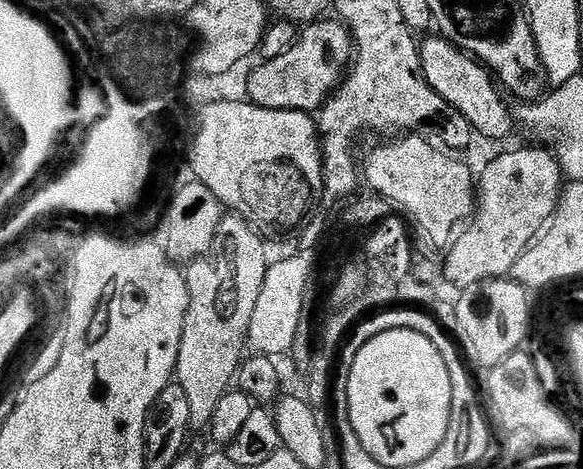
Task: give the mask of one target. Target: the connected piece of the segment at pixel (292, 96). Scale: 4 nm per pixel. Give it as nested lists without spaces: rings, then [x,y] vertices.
[[[322,18],[300,29],[297,40],[279,58],[258,63],[250,76],[248,99],[259,107],[316,113],[341,87],[355,60],[352,32],[340,19]]]

